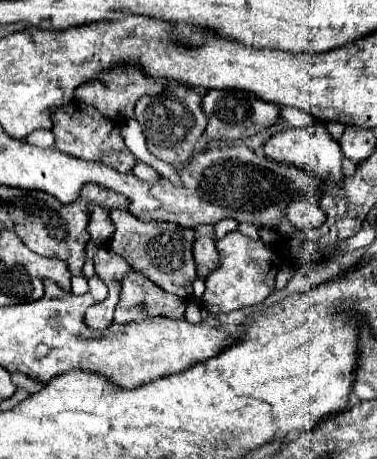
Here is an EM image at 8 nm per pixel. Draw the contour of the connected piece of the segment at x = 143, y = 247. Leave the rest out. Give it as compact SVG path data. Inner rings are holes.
M112 209L110 217L112 217L112 223L116 225L116 233L112 235L112 241L110 241L112 251L120 255L132 269L146 273L166 293L174 293L182 299L188 299L192 295L192 281L196 279L196 265L192 257L194 231L192 229L182 231L180 225L176 223L142 223L134 219L128 211L122 211L122 209ZM178 233L182 233L180 245L174 243L174 237ZM158 243L160 243L162 253L156 249ZM182 245L184 249L180 249Z

